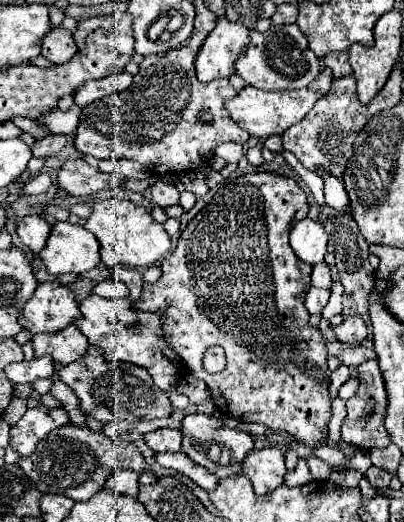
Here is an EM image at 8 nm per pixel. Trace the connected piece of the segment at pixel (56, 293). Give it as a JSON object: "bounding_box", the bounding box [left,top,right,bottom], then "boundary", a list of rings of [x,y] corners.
{"bounding_box":[19,281,79,333],"boundary":[[[57,281],[39,283],[19,315],[19,323],[31,333],[55,333],[75,319],[79,319],[79,307],[73,291]]]}

